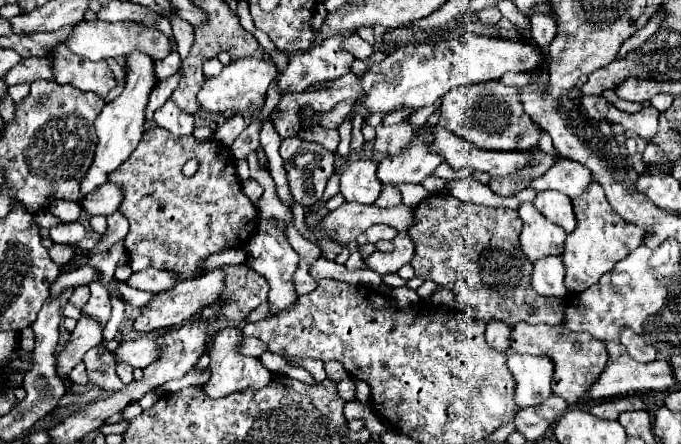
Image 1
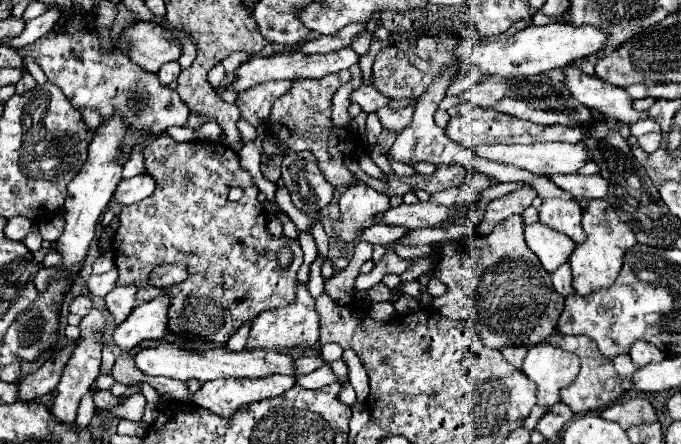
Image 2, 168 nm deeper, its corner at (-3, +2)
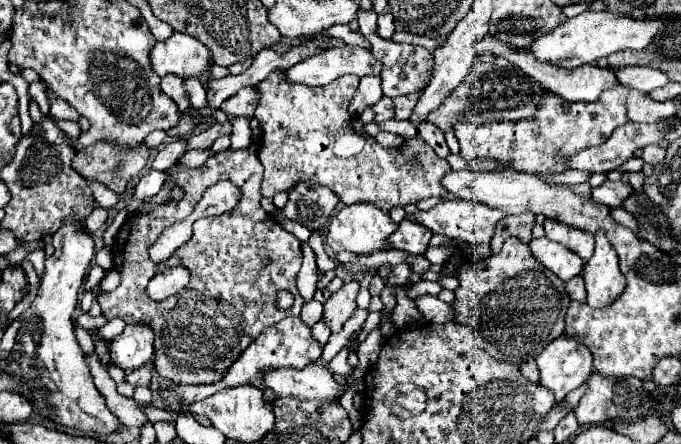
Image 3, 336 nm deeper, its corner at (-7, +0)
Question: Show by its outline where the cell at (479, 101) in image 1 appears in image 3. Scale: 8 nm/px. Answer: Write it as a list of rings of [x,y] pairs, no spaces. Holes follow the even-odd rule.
[[[619,86],[613,90],[605,90],[597,102],[565,102],[563,98],[557,98],[557,94],[545,92],[537,114],[533,118],[523,118],[523,122],[531,122],[531,128],[515,128],[515,124],[519,126],[519,122],[513,122],[511,128],[511,120],[495,120],[487,126],[473,126],[469,122],[457,124],[455,136],[461,144],[459,154],[469,162],[475,158],[497,160],[525,174],[561,174],[567,170],[567,158],[585,148],[603,144],[617,126],[629,122],[625,110],[627,94],[629,88]],[[557,118],[565,118],[565,122],[557,124]],[[559,156],[563,156],[565,160],[559,160]]]

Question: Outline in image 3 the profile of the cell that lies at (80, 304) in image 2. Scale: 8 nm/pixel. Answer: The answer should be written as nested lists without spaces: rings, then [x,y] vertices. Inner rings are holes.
[[[87,312],[79,316],[79,326],[81,326],[81,328],[85,328],[85,330],[97,330],[97,328],[101,328],[101,326],[103,326],[103,322],[105,322],[105,320],[95,318],[95,316],[87,314]]]

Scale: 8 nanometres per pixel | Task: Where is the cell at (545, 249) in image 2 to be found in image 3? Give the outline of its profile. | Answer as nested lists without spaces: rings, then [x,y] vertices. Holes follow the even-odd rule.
[[[533,238],[529,250],[537,258],[537,262],[541,262],[547,270],[557,274],[563,282],[567,282],[573,276],[579,276],[585,264],[575,252],[569,252],[569,248],[547,238]]]

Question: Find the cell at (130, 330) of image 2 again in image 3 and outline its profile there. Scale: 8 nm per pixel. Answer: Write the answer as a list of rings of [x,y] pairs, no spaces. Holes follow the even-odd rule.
[[[129,324],[111,342],[111,362],[125,372],[141,368],[153,358],[153,330],[143,324]]]

